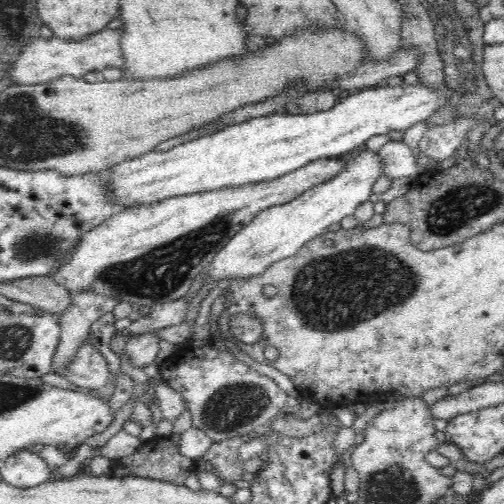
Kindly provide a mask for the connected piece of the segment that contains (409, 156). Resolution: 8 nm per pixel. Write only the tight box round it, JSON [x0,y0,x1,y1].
[378,141,422,179]

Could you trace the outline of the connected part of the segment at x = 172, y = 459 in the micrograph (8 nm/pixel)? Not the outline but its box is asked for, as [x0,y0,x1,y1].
[110,435,196,484]

